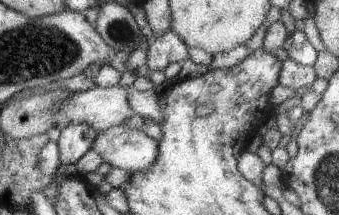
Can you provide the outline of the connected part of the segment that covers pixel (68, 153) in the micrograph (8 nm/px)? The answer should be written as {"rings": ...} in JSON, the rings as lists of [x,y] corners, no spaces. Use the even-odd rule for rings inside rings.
{"rings":[[[65,123],[57,140],[61,164],[75,164],[92,148],[98,131],[86,124]]]}

